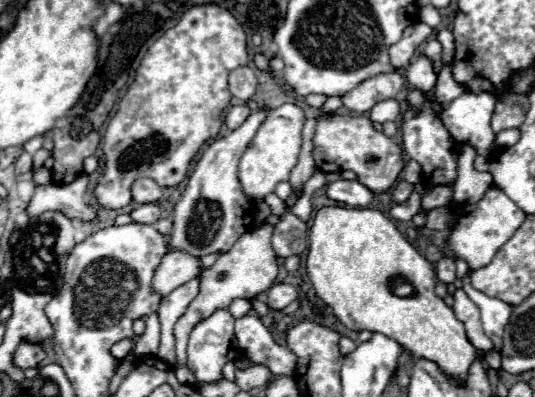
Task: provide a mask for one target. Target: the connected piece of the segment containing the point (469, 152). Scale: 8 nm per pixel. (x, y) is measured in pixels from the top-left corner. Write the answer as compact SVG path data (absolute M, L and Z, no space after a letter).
M458 144L458 178L454 182L454 202L458 204L474 204L480 202L486 190L492 186L490 172L476 172L472 162L476 158L476 150L468 144Z

